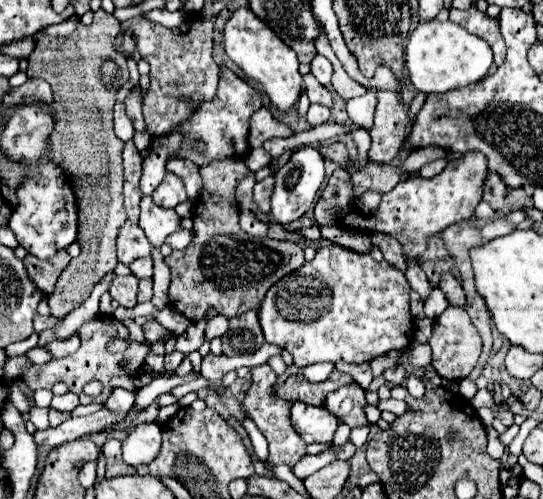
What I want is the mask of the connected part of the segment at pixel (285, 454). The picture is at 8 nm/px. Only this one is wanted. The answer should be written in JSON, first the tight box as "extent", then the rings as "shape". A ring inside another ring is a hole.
{"extent":[241,364,307,466],"shape":[[[261,364],[257,368],[251,368],[251,388],[247,390],[243,402],[241,402],[241,412],[245,416],[249,416],[257,428],[263,432],[263,436],[269,442],[269,462],[271,464],[287,464],[293,466],[297,464],[297,460],[301,460],[305,456],[305,448],[307,444],[301,440],[301,436],[297,436],[291,420],[289,420],[289,410],[291,410],[291,400],[281,400],[275,394],[275,386],[277,384],[277,374],[269,368],[269,364]]]}

